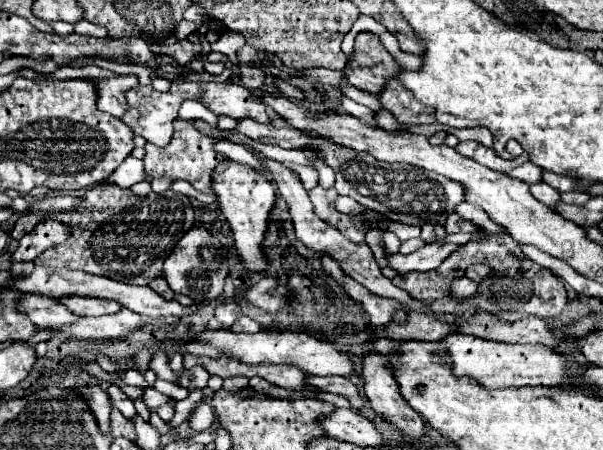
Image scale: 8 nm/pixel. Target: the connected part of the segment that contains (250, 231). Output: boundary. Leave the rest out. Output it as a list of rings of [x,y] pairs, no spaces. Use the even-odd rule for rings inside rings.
[[[227,161],[215,169],[213,191],[219,195],[221,213],[231,227],[235,247],[237,247],[237,253],[239,253],[239,259],[245,271],[265,273],[269,263],[267,263],[267,255],[263,253],[263,239],[265,239],[267,225],[269,225],[269,213],[275,207],[275,195],[277,195],[275,187],[265,179],[263,173],[251,169],[249,165]]]

